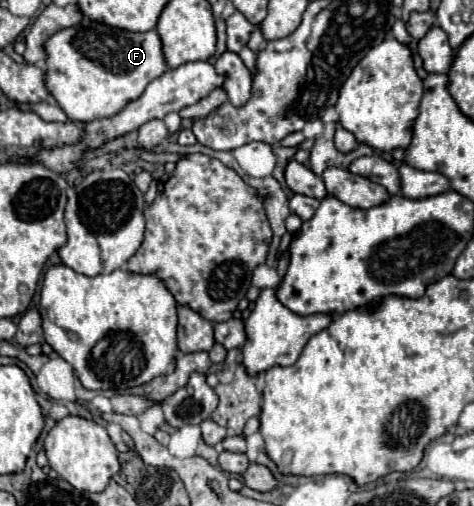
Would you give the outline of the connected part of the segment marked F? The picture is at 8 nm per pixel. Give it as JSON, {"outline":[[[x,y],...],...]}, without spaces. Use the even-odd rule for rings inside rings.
{"outline":[[[83,20],[83,24],[55,32],[43,46],[47,54],[45,86],[73,122],[113,116],[129,100],[139,98],[151,80],[167,72],[165,58],[161,54],[161,40],[155,30],[137,34],[111,28],[101,22],[85,22],[93,20]]]}

